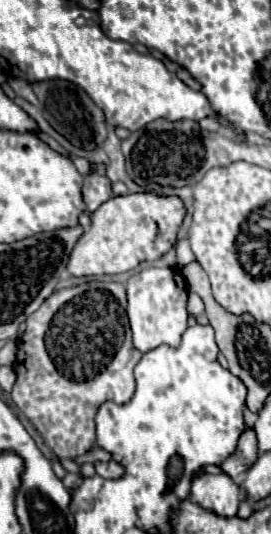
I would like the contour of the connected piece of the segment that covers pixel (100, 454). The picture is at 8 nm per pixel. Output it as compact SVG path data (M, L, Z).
M93 446L87 454L83 454L83 456L79 456L77 458L77 462L79 464L83 464L83 462L109 462L111 460L111 454L109 452L105 452L101 446Z

